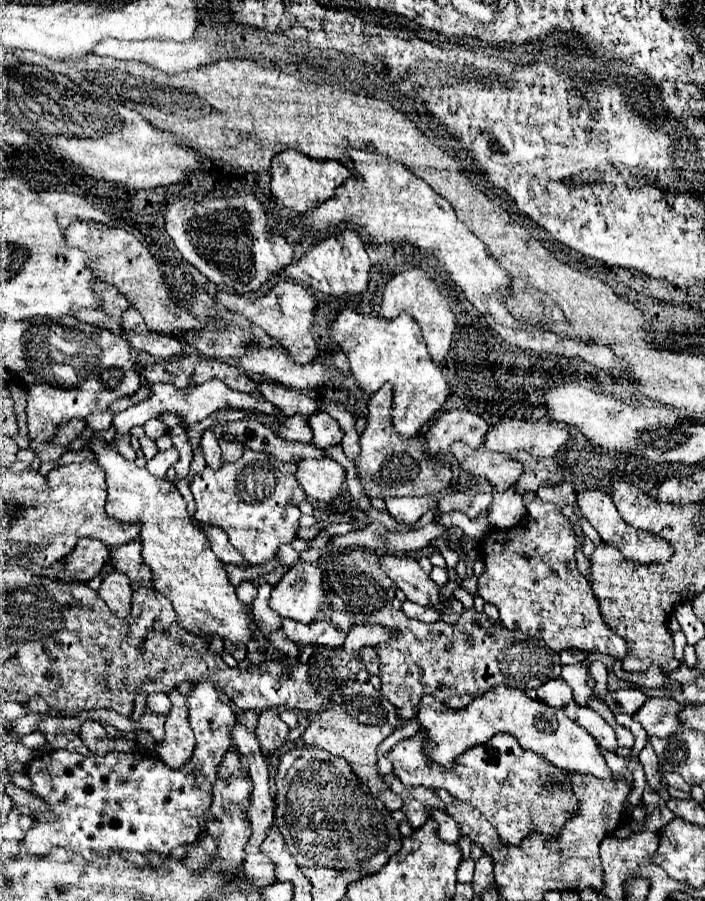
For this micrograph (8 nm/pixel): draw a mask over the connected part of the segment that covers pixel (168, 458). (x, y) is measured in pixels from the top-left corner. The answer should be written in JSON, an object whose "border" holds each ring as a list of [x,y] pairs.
{"border":[[[170,448],[170,450],[164,450],[164,452],[158,452],[154,458],[148,460],[146,468],[150,474],[158,476],[158,478],[164,478],[166,476],[166,470],[178,460],[178,452],[176,448]]]}

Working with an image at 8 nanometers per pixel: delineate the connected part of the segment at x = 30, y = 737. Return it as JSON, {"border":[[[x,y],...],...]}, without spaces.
{"border":[[[32,732],[32,734],[26,734],[20,738],[20,742],[26,746],[26,748],[38,748],[42,744],[46,744],[46,738],[40,734],[40,732]]]}

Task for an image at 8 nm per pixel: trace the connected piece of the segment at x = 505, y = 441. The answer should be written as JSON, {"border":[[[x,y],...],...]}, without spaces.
{"border":[[[500,420],[490,426],[484,446],[494,452],[518,452],[526,450],[534,458],[556,456],[570,438],[564,424],[556,420]]]}

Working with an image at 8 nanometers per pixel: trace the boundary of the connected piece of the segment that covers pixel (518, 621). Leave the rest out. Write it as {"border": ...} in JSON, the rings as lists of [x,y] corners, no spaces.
{"border":[[[534,492],[524,494],[524,506],[528,510],[528,518],[506,532],[490,530],[480,542],[480,552],[484,552],[486,566],[482,576],[478,578],[478,594],[500,610],[500,620],[506,628],[520,630],[532,638],[540,638],[556,652],[570,648],[584,652],[598,650],[622,660],[628,654],[628,642],[612,628],[608,628],[590,582],[580,574],[574,558],[576,542],[570,534],[566,516],[560,512],[560,506],[542,502]]]}

